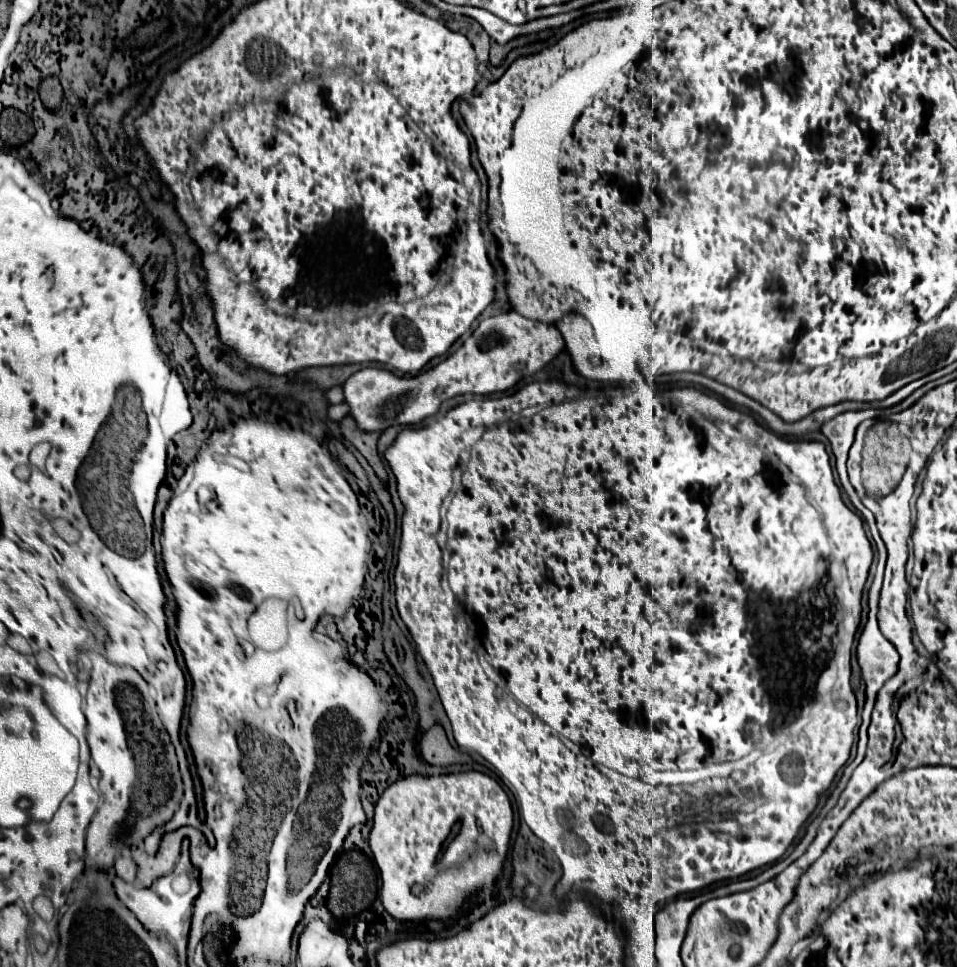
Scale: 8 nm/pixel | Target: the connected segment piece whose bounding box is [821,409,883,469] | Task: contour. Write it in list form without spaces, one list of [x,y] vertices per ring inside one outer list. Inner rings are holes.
[[[865,409],[865,411],[853,411],[853,413],[843,413],[843,415],[837,415],[833,417],[831,421],[827,421],[827,425],[821,429],[821,433],[829,439],[831,443],[831,449],[835,453],[835,459],[837,459],[837,469],[843,469],[845,467],[845,461],[847,461],[847,451],[853,443],[853,435],[855,435],[855,429],[861,421],[865,419],[879,419],[883,417],[883,411],[879,409]]]

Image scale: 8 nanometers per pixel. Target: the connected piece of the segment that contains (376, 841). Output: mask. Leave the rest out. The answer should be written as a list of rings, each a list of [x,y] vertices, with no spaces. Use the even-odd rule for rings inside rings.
[[[470,770],[466,772],[457,772],[457,773],[449,773],[449,774],[440,774],[433,775],[427,777],[427,775],[419,775],[419,773],[415,773],[415,775],[411,775],[411,777],[405,777],[405,779],[401,779],[401,781],[397,781],[397,783],[393,783],[393,785],[389,785],[387,789],[385,789],[385,793],[381,795],[381,799],[377,801],[377,805],[375,805],[375,821],[373,821],[373,829],[371,829],[371,835],[369,835],[369,845],[371,845],[371,849],[373,849],[373,855],[375,855],[375,861],[377,861],[377,867],[379,867],[379,871],[381,871],[381,879],[383,879],[383,889],[381,889],[381,901],[383,901],[383,907],[395,917],[395,919],[409,919],[409,921],[421,921],[421,919],[451,919],[458,916],[459,911],[464,907],[465,901],[467,899],[471,899],[471,895],[475,895],[478,890],[481,890],[487,886],[495,887],[496,882],[501,877],[503,873],[503,865],[505,860],[507,859],[507,851],[509,851],[509,841],[511,841],[511,831],[513,831],[513,807],[511,807],[511,801],[509,801],[509,797],[507,797],[507,793],[503,791],[503,787],[495,781],[495,779],[491,779],[489,775],[483,774],[481,772]],[[473,799],[473,803],[477,805],[475,807],[475,817],[477,817],[477,821],[479,821],[479,825],[481,825],[481,829],[483,829],[483,833],[485,835],[489,835],[491,839],[493,839],[493,843],[495,843],[495,851],[483,851],[485,855],[481,855],[481,851],[477,851],[475,855],[473,855],[473,859],[469,859],[469,863],[465,863],[465,867],[459,867],[459,869],[455,869],[455,871],[449,871],[449,873],[439,873],[437,871],[437,867],[439,867],[439,861],[443,859],[442,857],[437,860],[437,855],[442,851],[444,843],[451,835],[451,829],[453,825],[457,822],[461,822],[463,829],[463,813],[467,811],[467,807],[469,807],[469,801]]]

